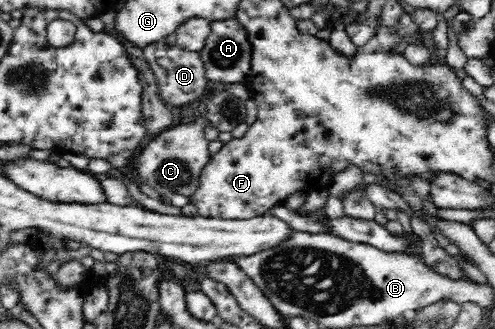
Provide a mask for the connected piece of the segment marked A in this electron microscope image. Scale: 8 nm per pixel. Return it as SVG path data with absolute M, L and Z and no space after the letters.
M235 17L211 23L211 31L205 47L200 51L205 65L206 77L209 80L226 84L245 82L250 75L251 59L253 57L253 45L249 41L249 33Z

